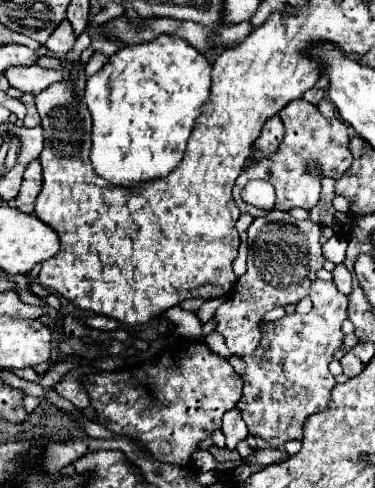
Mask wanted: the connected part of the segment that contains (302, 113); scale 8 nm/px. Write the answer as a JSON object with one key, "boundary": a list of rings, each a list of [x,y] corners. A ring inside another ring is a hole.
{"boundary":[[[292,100],[288,106],[280,110],[280,118],[284,122],[286,134],[284,140],[280,142],[278,150],[274,156],[260,156],[256,154],[256,174],[242,174],[236,180],[234,186],[234,200],[242,212],[252,214],[254,218],[266,216],[268,212],[262,208],[256,208],[252,204],[246,204],[242,200],[242,190],[252,178],[260,178],[270,182],[276,188],[276,210],[290,210],[290,208],[306,208],[312,210],[320,202],[320,178],[314,178],[306,172],[308,162],[316,162],[326,176],[342,176],[350,164],[352,164],[352,152],[348,148],[348,126],[340,118],[324,118],[318,108],[306,100]],[[248,176],[248,178],[244,178]]]}

